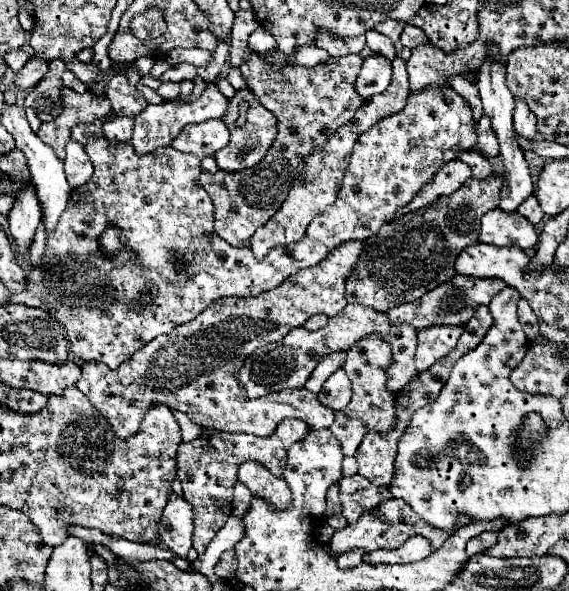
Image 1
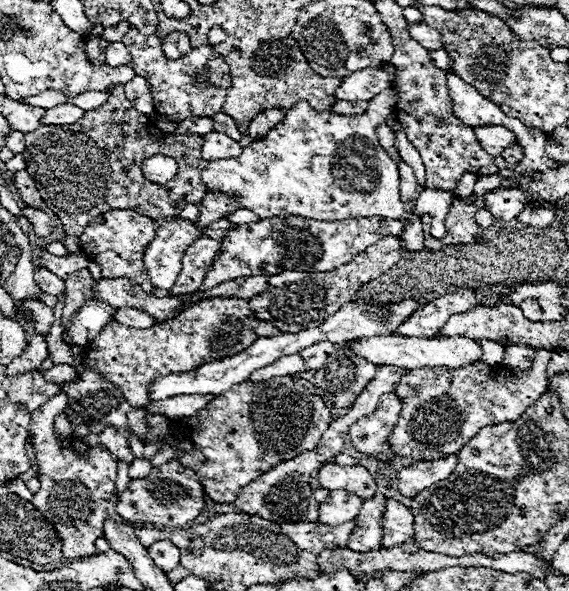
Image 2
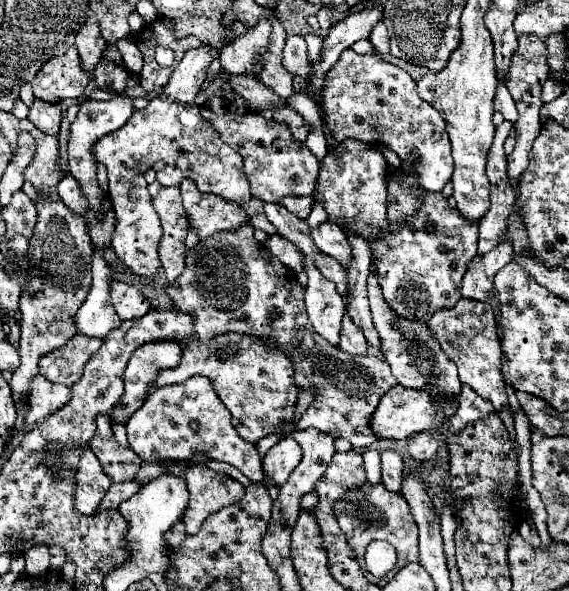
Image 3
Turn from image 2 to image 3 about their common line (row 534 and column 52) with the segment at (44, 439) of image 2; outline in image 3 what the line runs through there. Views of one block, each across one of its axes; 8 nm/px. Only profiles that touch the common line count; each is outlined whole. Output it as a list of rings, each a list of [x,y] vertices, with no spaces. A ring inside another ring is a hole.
[[[70,48],[66,54],[52,58],[32,80],[34,96],[44,102],[60,102],[64,98],[78,98],[84,92],[88,74],[80,70],[78,50]]]

